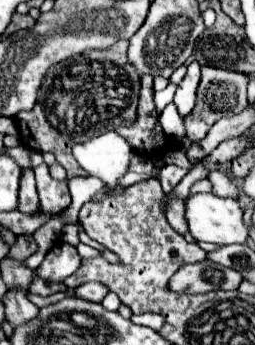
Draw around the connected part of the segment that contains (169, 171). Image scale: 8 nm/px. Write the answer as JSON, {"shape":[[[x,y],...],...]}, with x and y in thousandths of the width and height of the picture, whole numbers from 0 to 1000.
{"shape":[[[643,478],[627,490],[627,530],[635,530],[635,548],[659,559],[690,542],[690,530],[737,501],[737,490],[714,490],[714,484],[690,484],[690,478]]]}

